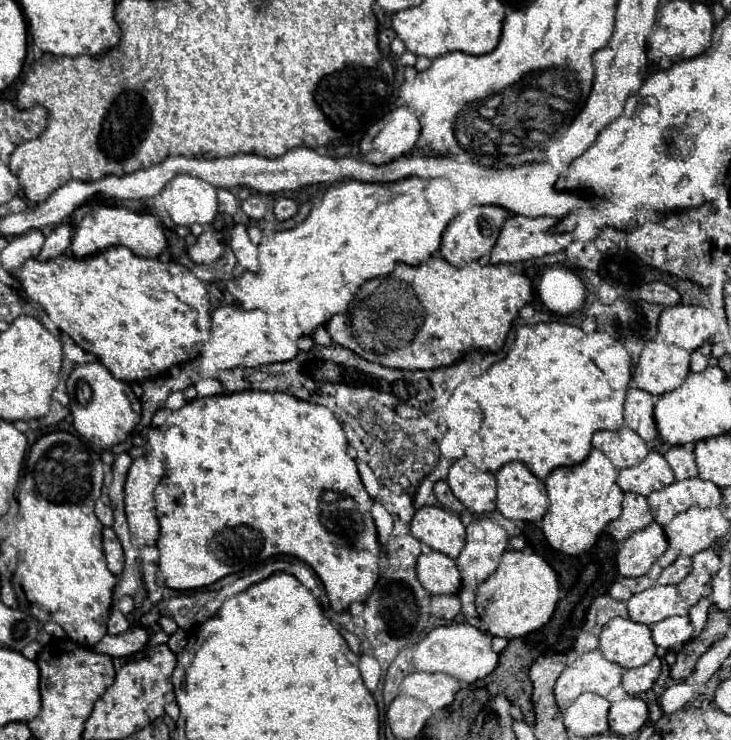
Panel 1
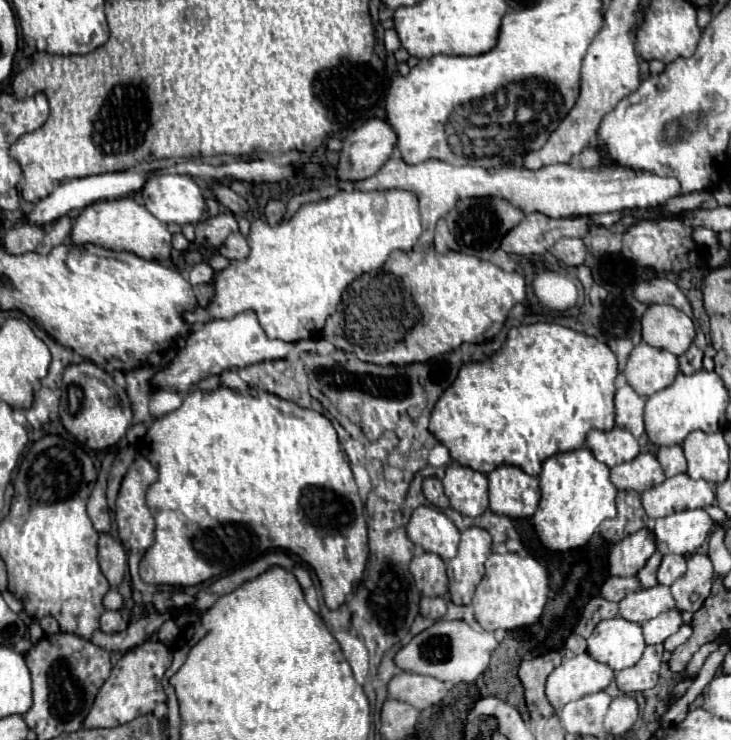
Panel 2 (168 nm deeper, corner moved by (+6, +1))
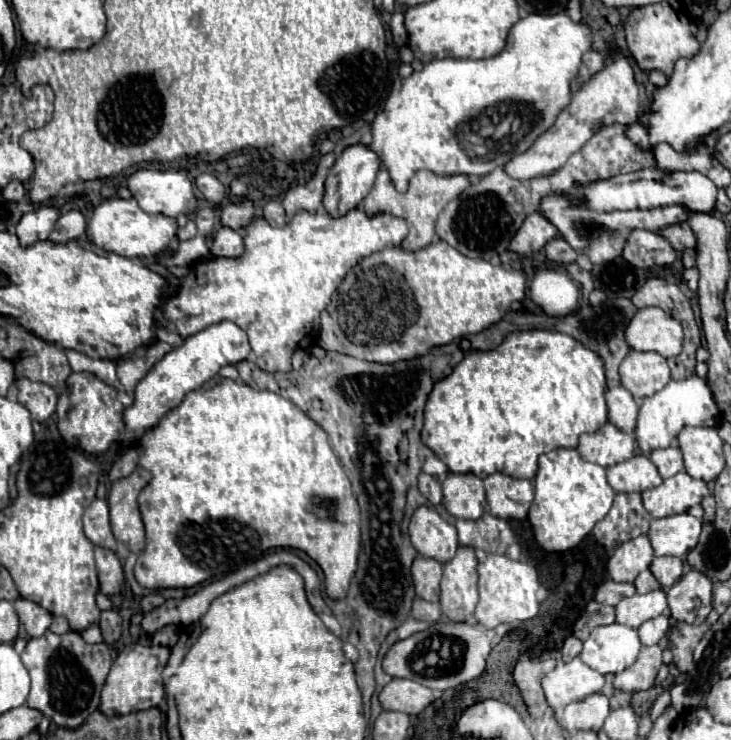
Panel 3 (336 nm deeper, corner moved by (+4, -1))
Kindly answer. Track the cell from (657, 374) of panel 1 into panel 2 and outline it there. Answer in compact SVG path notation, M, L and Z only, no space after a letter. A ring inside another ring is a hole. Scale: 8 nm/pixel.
M641 342L629 354L623 374L627 378L627 384L639 396L649 398L661 388L673 384L677 372L677 356Z

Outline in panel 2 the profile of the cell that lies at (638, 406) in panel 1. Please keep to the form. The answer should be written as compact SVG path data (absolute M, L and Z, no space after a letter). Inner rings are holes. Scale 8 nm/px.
M631 386L619 388L615 392L615 424L639 438L645 432L643 406L645 398L639 396Z

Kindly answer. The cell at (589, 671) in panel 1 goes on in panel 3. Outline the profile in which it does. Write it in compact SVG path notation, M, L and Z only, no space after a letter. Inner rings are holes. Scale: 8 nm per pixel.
M581 658L557 664L557 668L543 678L543 690L547 702L555 710L599 692L603 684L605 676L589 668Z

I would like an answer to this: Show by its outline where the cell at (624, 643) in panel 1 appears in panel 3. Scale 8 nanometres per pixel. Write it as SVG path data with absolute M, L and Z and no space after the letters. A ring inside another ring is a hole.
M623 624L599 626L583 642L581 660L601 674L617 674L635 662L641 650L637 630Z

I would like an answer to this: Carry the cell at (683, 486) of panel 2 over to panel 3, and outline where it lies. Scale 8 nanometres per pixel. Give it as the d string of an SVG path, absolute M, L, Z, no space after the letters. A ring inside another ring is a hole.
M679 472L663 480L661 486L649 488L641 494L645 510L653 518L665 518L671 514L687 512L689 508L701 504L701 500L707 498L711 492L703 480L695 480L687 472Z

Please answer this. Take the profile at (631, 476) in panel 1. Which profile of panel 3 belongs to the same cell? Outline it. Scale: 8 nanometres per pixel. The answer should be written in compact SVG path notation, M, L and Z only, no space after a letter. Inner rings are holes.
M634 432L631 436L635 438L633 458L607 468L607 482L615 492L643 492L663 482L657 466L640 449Z

